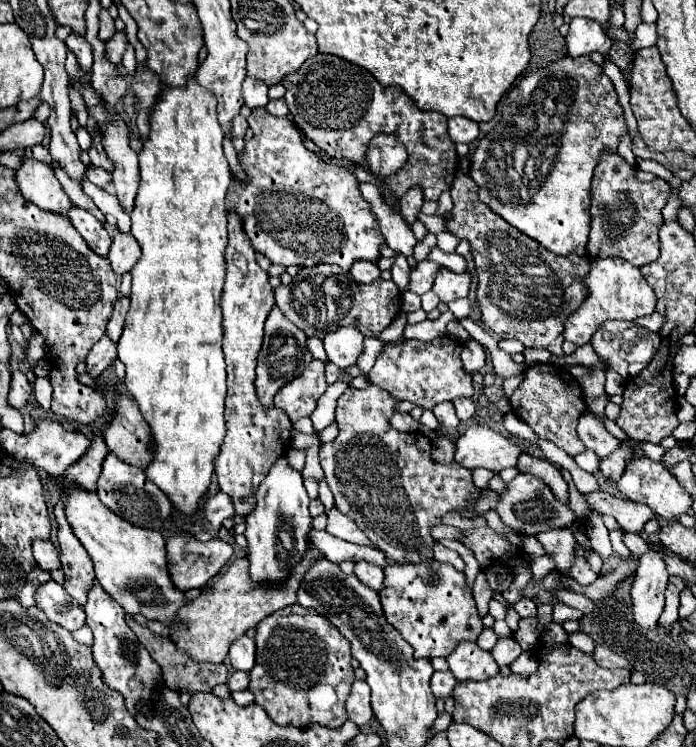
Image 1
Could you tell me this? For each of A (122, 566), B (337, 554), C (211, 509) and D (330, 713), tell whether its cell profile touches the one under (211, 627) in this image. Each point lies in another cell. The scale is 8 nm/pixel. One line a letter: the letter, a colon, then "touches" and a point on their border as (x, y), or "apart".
A: touches (175, 616)
B: touches (316, 549)
C: apart
D: touches (274, 612)

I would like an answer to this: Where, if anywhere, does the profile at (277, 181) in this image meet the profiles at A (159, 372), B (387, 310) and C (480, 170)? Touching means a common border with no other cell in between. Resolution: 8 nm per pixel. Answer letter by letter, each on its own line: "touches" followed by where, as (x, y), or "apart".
A: touches (225, 197)
B: touches (326, 263)
C: apart

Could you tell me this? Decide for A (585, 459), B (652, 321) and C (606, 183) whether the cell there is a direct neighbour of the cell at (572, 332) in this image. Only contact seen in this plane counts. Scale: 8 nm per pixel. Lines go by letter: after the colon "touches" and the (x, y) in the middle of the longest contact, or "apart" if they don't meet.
A: apart
B: touches (643, 316)
C: touches (619, 258)

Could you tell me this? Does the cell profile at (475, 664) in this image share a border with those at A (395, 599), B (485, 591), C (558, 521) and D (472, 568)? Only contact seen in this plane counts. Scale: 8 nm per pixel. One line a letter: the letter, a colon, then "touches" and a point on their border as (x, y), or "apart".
A: touches (458, 645)
B: apart
C: apart
D: apart

